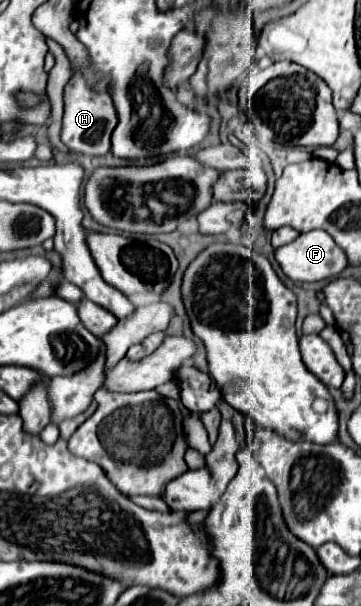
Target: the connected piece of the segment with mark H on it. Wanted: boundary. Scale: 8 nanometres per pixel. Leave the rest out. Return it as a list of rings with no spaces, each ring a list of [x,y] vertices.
[[[74,74],[64,88],[64,120],[62,120],[62,142],[80,154],[104,156],[110,150],[110,134],[116,128],[118,118],[112,98],[106,92],[90,88],[84,76]]]

